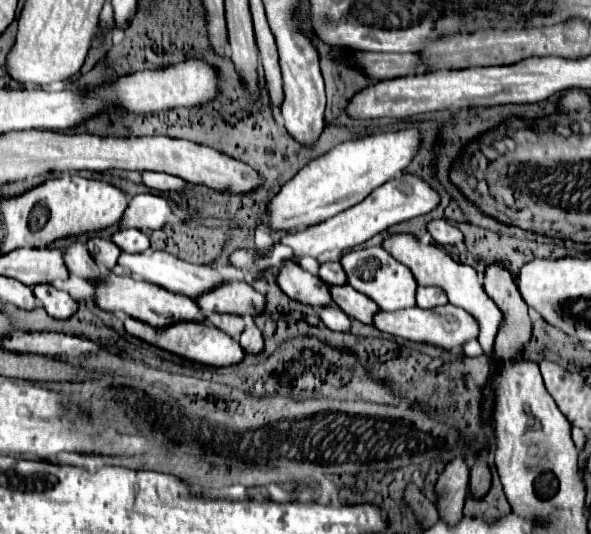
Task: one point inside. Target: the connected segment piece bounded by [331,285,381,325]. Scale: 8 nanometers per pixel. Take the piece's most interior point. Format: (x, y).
(355, 304)

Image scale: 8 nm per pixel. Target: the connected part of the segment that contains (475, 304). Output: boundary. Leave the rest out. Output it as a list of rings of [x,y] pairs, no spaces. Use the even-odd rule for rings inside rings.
[[[385,233],[383,235],[383,247],[397,261],[401,261],[403,265],[407,265],[411,269],[411,273],[415,275],[415,279],[417,279],[419,285],[437,285],[437,287],[441,287],[447,293],[451,305],[465,309],[467,313],[471,313],[479,321],[479,327],[481,327],[479,343],[481,343],[485,355],[491,359],[493,341],[495,341],[495,335],[499,331],[499,325],[501,325],[503,315],[497,309],[497,305],[483,291],[483,285],[479,285],[477,271],[473,267],[469,267],[469,265],[463,265],[463,263],[453,261],[441,247],[437,247],[433,243],[431,245],[423,245],[413,233],[395,233],[395,235]]]

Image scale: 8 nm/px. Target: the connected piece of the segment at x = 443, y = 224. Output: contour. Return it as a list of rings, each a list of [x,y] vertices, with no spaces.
[[[445,219],[431,221],[429,233],[439,245],[459,245],[459,243],[463,243],[463,233],[457,227],[453,227],[451,223],[447,223]]]

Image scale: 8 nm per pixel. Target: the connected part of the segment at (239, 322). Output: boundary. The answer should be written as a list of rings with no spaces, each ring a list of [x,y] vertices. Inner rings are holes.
[[[213,313],[207,321],[213,327],[217,327],[217,329],[225,331],[227,335],[231,335],[233,339],[237,339],[241,335],[241,331],[245,329],[245,319],[237,317],[237,315],[219,315],[219,313]]]

